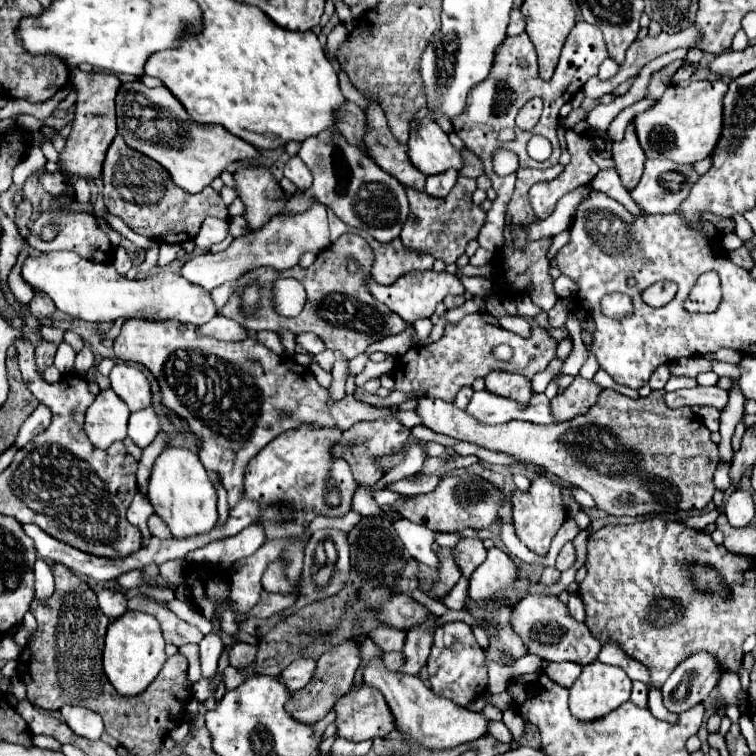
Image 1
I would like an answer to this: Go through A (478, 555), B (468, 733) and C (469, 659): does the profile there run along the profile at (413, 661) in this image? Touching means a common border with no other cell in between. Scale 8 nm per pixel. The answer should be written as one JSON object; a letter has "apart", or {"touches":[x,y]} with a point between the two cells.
{"A":"apart","B":{"touches":[408,674]},"C":{"touches":[431,646]}}

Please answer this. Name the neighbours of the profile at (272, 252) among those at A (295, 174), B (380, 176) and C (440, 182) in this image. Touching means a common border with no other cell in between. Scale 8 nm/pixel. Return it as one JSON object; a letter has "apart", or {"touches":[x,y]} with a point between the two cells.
{"A":"apart","B":{"touches":[306,210]},"C":"apart"}

